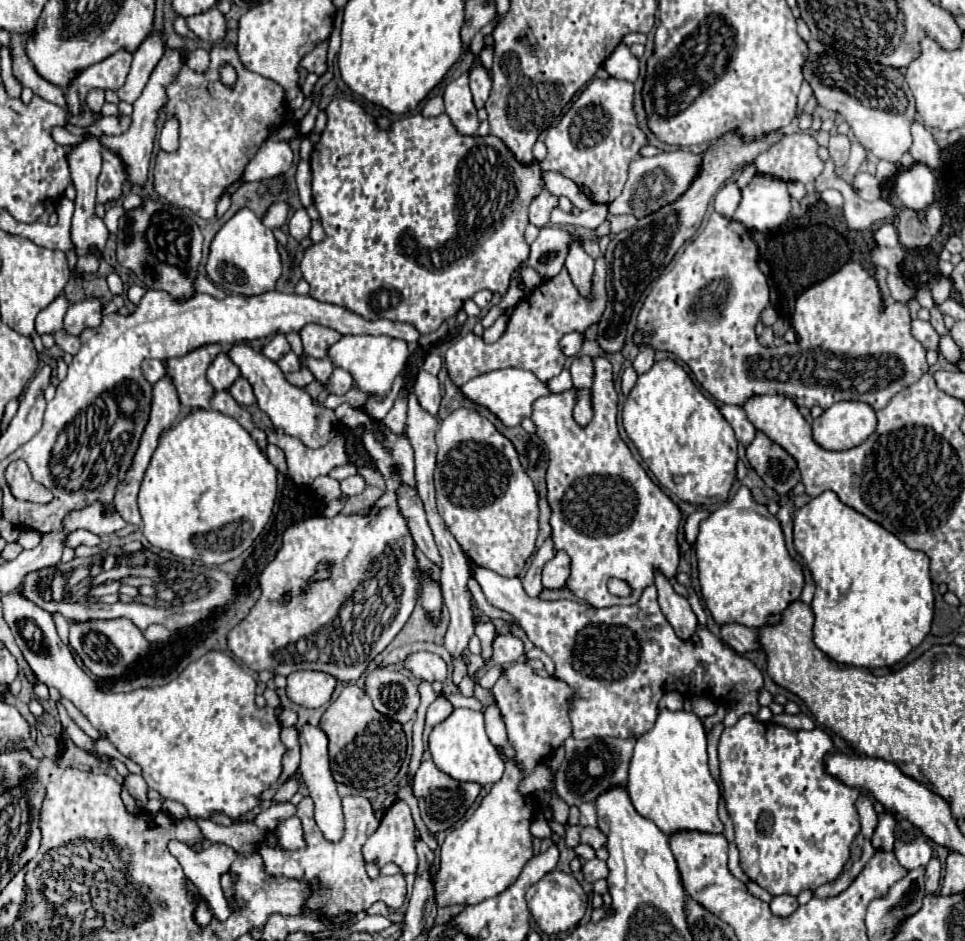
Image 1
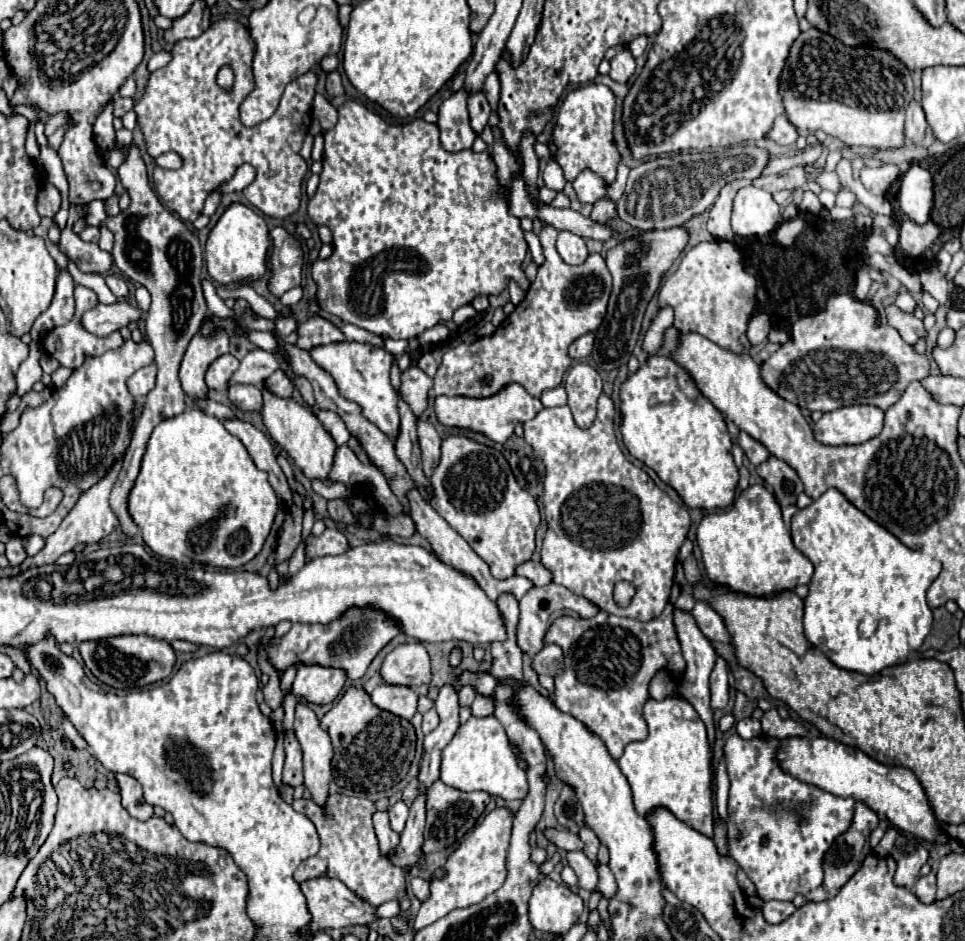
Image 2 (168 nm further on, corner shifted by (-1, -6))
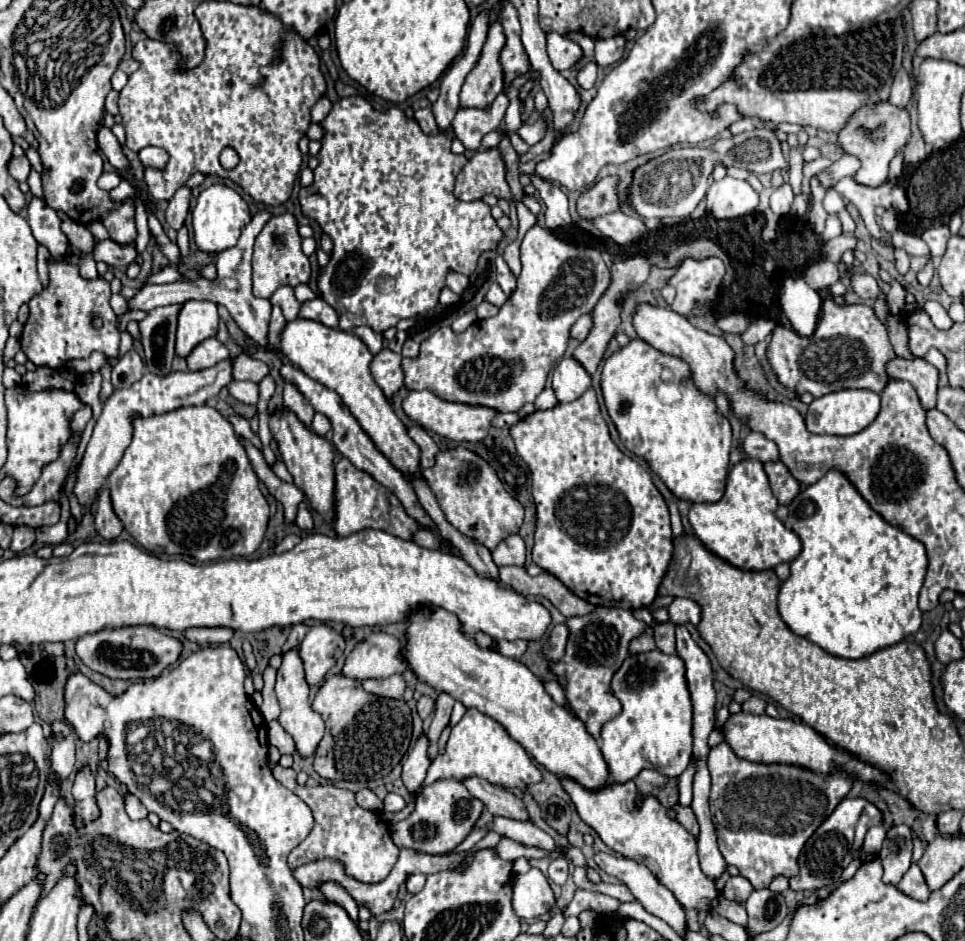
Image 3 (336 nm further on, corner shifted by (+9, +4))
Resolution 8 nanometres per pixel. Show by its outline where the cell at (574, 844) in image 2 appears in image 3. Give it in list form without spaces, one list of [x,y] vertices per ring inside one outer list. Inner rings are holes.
[[[465,778],[461,780],[461,784],[469,790],[469,794],[477,800],[481,800],[487,810],[491,814],[501,814],[505,818],[529,818],[527,810],[525,810],[525,804],[521,798],[513,796],[513,792],[501,788],[501,786],[495,786],[483,778]]]

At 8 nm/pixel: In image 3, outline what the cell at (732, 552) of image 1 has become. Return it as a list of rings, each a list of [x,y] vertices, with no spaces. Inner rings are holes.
[[[745,458],[727,476],[725,496],[715,504],[693,504],[689,522],[695,536],[719,558],[741,570],[771,570],[781,562],[793,562],[801,552],[801,540],[775,516],[777,498],[769,488],[765,468],[759,460]]]

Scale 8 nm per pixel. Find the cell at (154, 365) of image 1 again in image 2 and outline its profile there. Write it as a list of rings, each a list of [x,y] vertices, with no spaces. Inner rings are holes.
[[[149,364],[149,366],[139,368],[139,370],[127,380],[129,392],[131,392],[135,398],[147,396],[147,392],[151,392],[151,388],[155,388],[155,376],[157,376],[155,364]]]

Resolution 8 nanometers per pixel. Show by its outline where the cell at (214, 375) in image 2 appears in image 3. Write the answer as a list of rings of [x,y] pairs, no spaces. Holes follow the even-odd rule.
[[[207,338],[189,352],[185,362],[187,362],[189,370],[203,370],[203,368],[211,368],[227,358],[229,358],[229,350],[217,338]]]

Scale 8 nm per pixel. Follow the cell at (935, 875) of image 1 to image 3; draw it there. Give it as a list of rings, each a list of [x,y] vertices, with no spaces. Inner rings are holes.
[[[913,864],[903,874],[903,878],[897,882],[897,888],[903,894],[907,894],[907,896],[911,896],[915,900],[927,900],[929,894],[931,894],[931,890],[927,888],[927,882],[925,882],[925,878],[923,878],[923,874],[921,874],[921,870],[919,870],[917,864]]]

